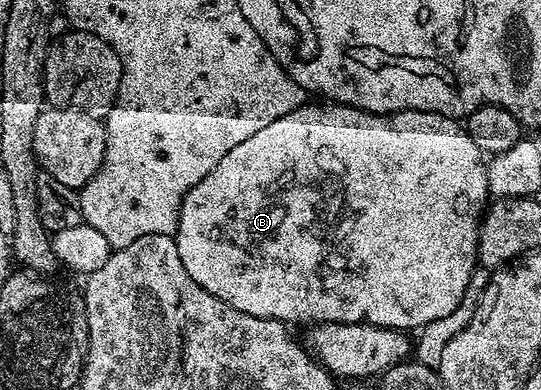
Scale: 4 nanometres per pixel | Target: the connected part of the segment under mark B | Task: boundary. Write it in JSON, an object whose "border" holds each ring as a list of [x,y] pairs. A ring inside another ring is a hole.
{"border":[[[306,102],[298,110],[294,110],[290,114],[286,114],[276,121],[270,122],[270,126],[265,126],[263,130],[258,130],[258,134],[254,134],[252,140],[241,142],[239,146],[234,146],[234,150],[228,152],[226,158],[222,158],[222,162],[218,166],[214,166],[214,170],[210,170],[210,174],[206,174],[206,178],[202,178],[202,182],[198,182],[198,186],[194,186],[186,194],[186,198],[180,207],[180,217],[176,222],[176,231],[174,239],[176,249],[178,250],[178,258],[182,258],[182,266],[186,266],[186,274],[190,274],[190,278],[194,278],[194,282],[198,282],[198,286],[207,287],[211,285],[212,276],[224,276],[229,272],[232,276],[244,276],[244,284],[224,284],[218,288],[218,295],[222,302],[226,302],[230,306],[234,306],[236,310],[242,310],[246,314],[254,314],[256,318],[266,318],[267,320],[278,320],[285,326],[293,326],[292,324],[308,324],[307,326],[318,324],[362,324],[370,323],[372,325],[382,326],[383,328],[394,328],[400,331],[413,331],[423,329],[432,321],[444,320],[453,317],[465,296],[468,286],[474,274],[474,268],[478,266],[477,242],[480,240],[480,223],[487,209],[490,200],[488,191],[488,170],[484,154],[474,140],[470,138],[463,125],[455,118],[446,115],[438,115],[436,112],[430,111],[402,111],[394,113],[377,113],[363,111],[360,108],[350,107],[348,105],[334,104],[331,102],[316,102],[320,104],[312,104]],[[288,184],[292,184],[292,232],[288,232]]]}

